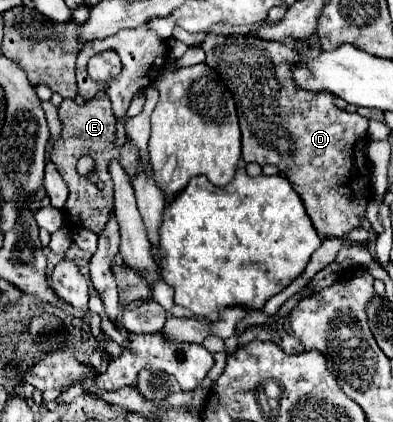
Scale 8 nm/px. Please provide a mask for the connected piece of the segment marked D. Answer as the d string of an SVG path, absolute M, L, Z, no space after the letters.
M207 32L201 48L207 54L205 64L215 68L233 92L243 134L243 160L257 162L259 166L277 166L301 196L303 206L321 236L345 238L351 230L361 228L365 206L371 200L371 166L365 154L365 144L369 142L367 118L357 112L349 114L339 110L329 92L305 92L303 88L297 88L297 84L293 84L293 76L289 76L289 68L293 68L297 52L283 42L269 42L257 36Z

